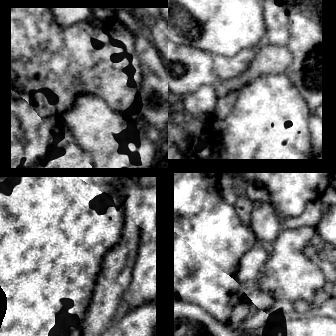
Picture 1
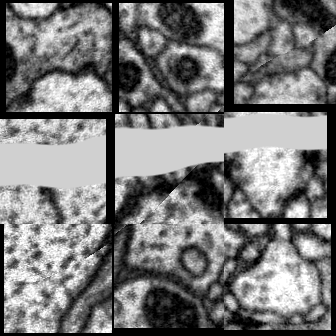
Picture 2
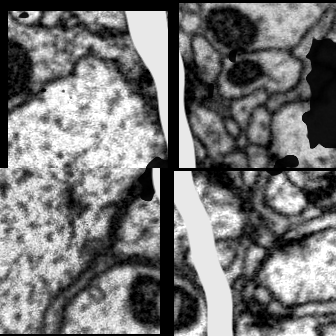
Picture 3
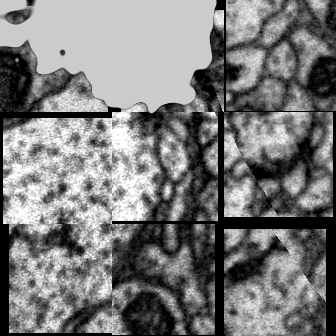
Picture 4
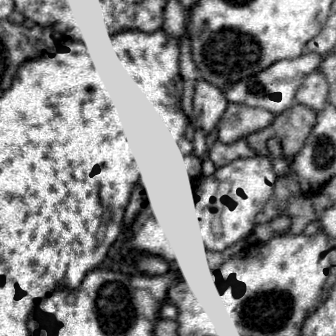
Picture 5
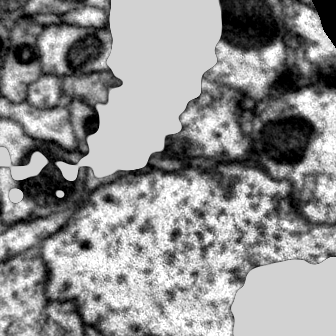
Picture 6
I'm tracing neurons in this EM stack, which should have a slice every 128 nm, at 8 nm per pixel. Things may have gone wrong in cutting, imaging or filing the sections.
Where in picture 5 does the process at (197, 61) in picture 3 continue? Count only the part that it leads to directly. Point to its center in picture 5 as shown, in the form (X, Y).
(210, 104)

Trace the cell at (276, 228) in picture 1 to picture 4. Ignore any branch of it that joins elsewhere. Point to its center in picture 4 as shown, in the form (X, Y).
(230, 200)

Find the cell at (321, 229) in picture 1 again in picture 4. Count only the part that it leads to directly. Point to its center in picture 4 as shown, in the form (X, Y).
(319, 195)

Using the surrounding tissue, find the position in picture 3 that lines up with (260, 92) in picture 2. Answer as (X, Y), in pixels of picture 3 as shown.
(281, 109)

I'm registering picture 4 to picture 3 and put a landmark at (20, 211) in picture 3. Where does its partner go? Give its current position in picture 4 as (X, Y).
(35, 232)

